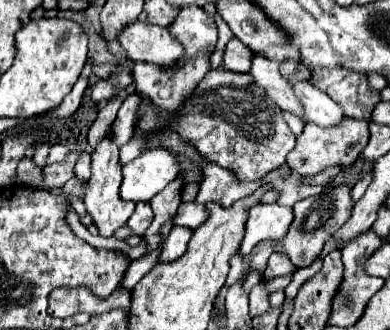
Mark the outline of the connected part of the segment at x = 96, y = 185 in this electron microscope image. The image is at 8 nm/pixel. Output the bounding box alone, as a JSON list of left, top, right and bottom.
[84,130,134,236]

